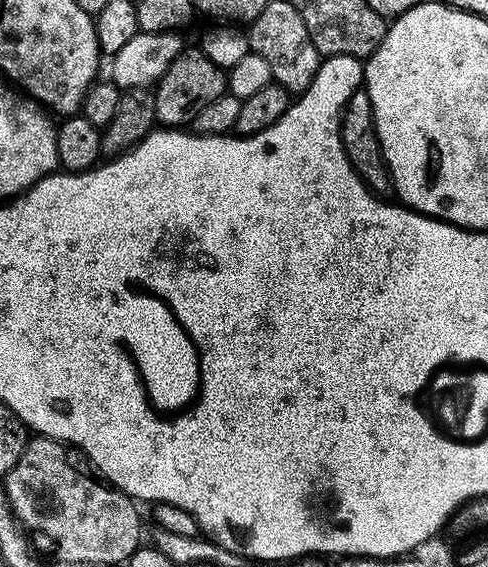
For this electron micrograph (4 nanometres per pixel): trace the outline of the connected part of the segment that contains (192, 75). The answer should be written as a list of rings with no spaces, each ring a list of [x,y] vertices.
[[[185,49],[165,69],[159,82],[154,84],[155,122],[167,129],[179,129],[194,124],[197,113],[217,97],[227,91],[227,76],[224,68],[219,67],[202,49]]]

